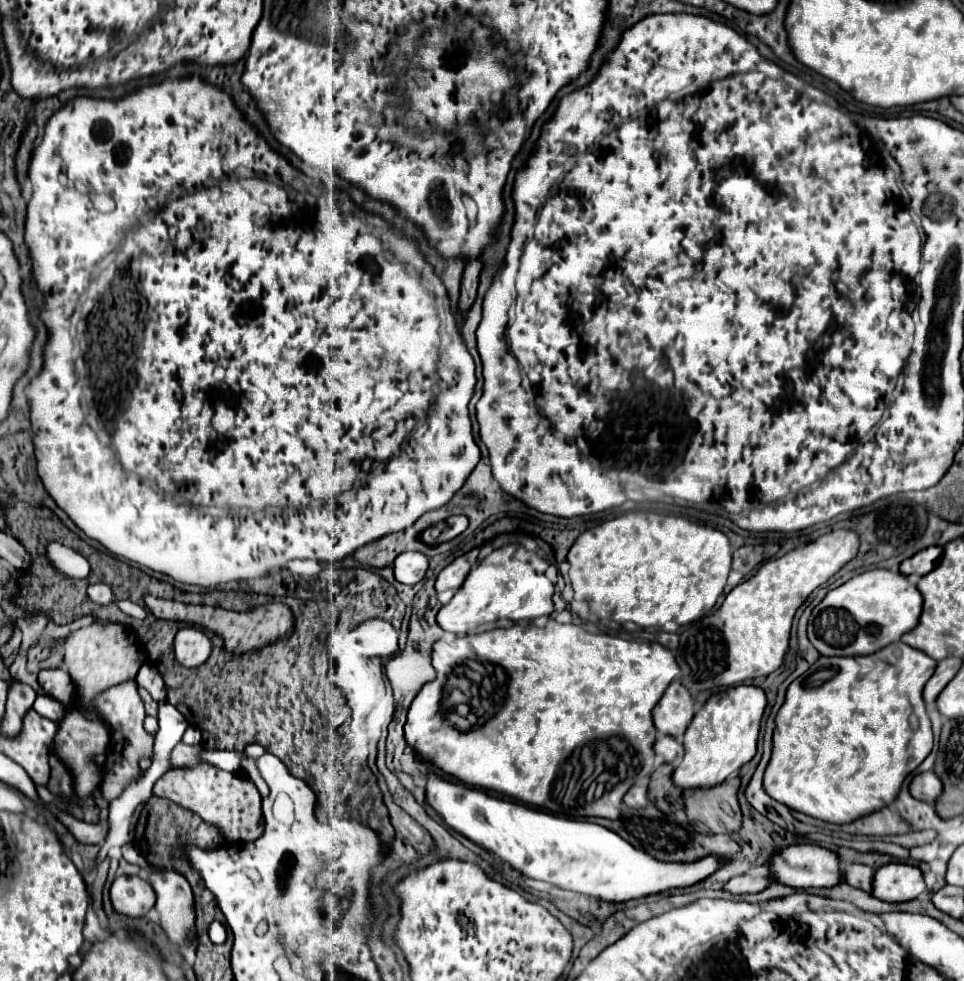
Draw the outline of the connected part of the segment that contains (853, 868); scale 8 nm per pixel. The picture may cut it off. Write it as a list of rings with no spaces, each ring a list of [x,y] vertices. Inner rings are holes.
[[[846,865],[842,869],[842,881],[852,885],[852,887],[858,887],[858,889],[864,889],[864,891],[872,891],[872,873],[874,869],[866,867],[866,865]]]

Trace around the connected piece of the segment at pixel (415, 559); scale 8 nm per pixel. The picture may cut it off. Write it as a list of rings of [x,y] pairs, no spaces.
[[[408,551],[394,561],[394,579],[406,585],[416,585],[428,569],[428,557],[416,551]]]

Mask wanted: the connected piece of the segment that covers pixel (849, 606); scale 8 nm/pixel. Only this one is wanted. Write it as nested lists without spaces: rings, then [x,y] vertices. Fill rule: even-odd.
[[[872,569],[832,589],[820,605],[814,607],[808,623],[808,639],[820,655],[870,655],[918,625],[922,613],[922,595],[902,573]]]

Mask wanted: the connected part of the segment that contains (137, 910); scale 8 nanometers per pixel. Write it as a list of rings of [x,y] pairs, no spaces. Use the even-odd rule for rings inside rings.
[[[116,877],[110,897],[114,909],[130,917],[144,917],[156,903],[152,885],[142,877]]]

